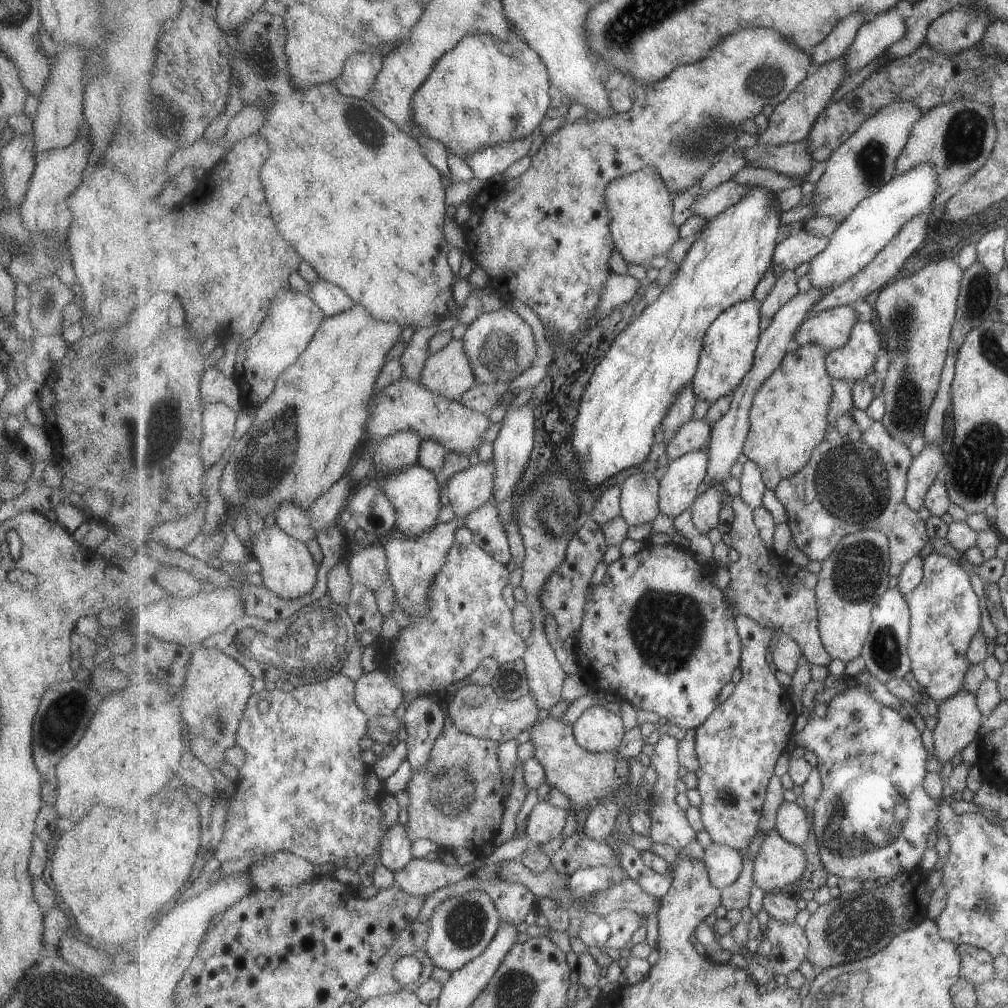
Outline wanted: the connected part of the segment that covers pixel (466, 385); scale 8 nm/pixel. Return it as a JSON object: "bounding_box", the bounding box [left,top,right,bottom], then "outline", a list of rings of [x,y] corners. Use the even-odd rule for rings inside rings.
{"bounding_box":[420,338,477,402],"outline":[[[462,338],[451,340],[426,360],[420,382],[435,394],[461,402],[462,396],[477,384]]]}

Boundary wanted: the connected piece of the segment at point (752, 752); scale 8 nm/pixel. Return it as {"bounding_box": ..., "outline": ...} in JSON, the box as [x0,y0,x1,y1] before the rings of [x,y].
{"bounding_box":[695,615,798,851],"outline":[[[737,615],[736,621],[743,643],[740,664],[742,678],[732,694],[696,729],[696,751],[700,767],[695,773],[698,781],[697,789],[702,796],[699,810],[706,837],[711,842],[743,851],[760,831],[763,809],[766,806],[766,792],[771,778],[774,777],[773,770],[779,756],[787,751],[789,739],[795,732],[793,726],[798,715],[795,713],[789,690],[779,684],[775,672],[769,668],[769,662],[765,658],[771,638],[777,636],[780,631],[775,627],[763,626],[745,615]]]}

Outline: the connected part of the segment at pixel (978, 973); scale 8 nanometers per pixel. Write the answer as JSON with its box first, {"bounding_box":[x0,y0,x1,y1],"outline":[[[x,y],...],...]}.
{"bounding_box":[957,945,994,984],"outline":[[[958,945],[957,949],[961,955],[961,964],[958,968],[959,976],[966,978],[972,984],[982,983],[994,978],[992,967],[994,957],[988,952],[969,945]]]}

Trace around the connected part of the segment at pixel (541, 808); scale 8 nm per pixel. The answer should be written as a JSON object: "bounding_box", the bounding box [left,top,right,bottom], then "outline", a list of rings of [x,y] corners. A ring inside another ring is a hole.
{"bounding_box":[527,800,569,845],"outline":[[[539,800],[528,816],[527,834],[531,842],[546,845],[565,830],[569,810]]]}

